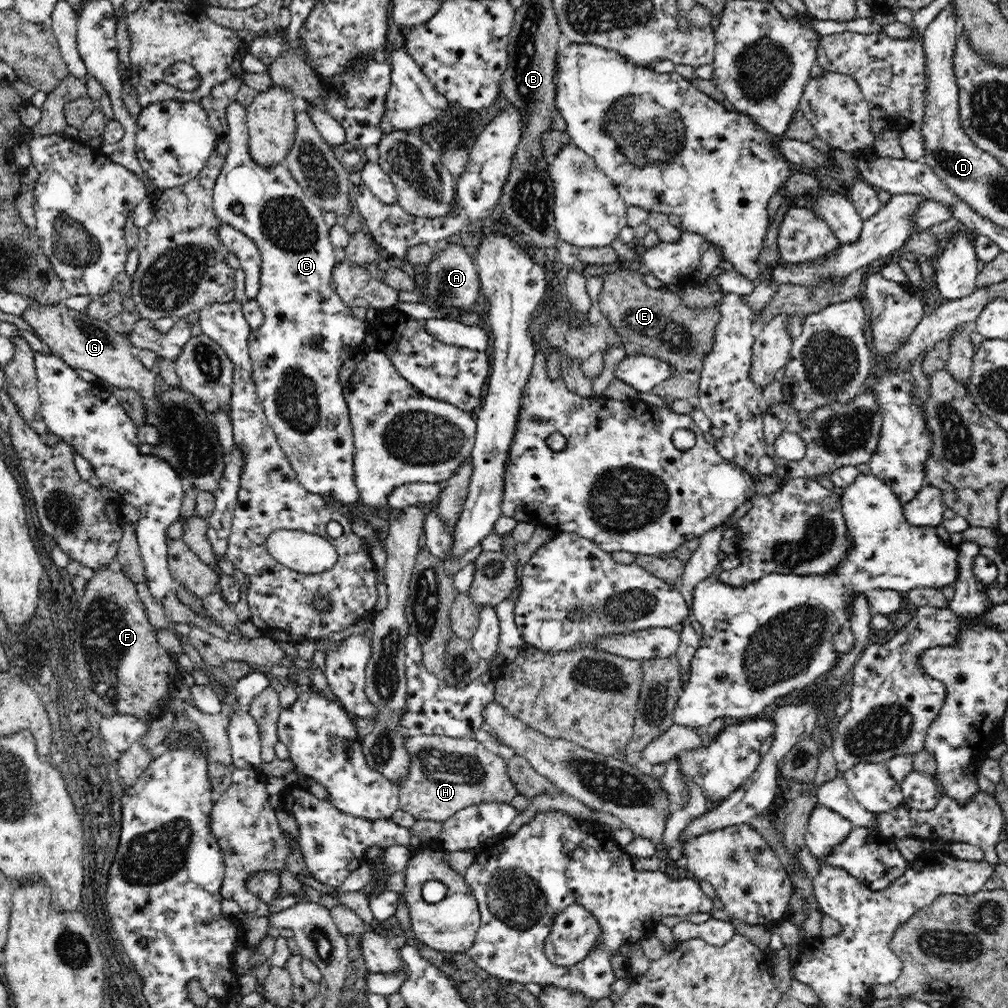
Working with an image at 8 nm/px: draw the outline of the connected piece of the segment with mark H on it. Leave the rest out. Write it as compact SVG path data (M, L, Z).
M408 734L403 745L409 754L409 767L407 775L399 784L399 808L412 814L418 821L444 822L466 806L492 801L511 803L513 798L520 795L517 786L507 773L505 759L492 751L488 751L481 742L474 738Z

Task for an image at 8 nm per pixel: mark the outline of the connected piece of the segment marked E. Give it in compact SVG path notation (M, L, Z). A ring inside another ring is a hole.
M604 284L604 291L598 297L598 306L602 314L608 318L621 338L622 346L628 346L635 354L658 358L673 368L673 375L657 384L652 394L670 396L674 399L694 400L699 388L699 375L704 358L714 344L714 330L720 322L720 311L716 306L705 309L692 309L680 301L680 297L663 288L652 289L644 284Z

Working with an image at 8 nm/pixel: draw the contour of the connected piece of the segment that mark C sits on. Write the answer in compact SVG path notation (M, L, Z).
M237 101L228 104L226 108L226 120L228 121L228 143L229 151L226 155L226 160L212 190L212 207L216 217L220 219L222 224L230 225L236 230L240 230L250 238L259 248L261 254L261 269L260 269L260 288L255 299L260 303L260 308L264 313L264 322L256 329L251 329L249 336L249 357L251 358L251 365L253 368L253 379L255 382L256 392L262 408L264 409L269 426L272 428L274 435L277 437L279 446L282 448L284 455L290 462L291 468L297 473L297 481L299 484L311 494L322 496L325 500L332 502L338 501L344 505L356 503L361 501L361 495L354 481L354 433L352 433L352 423L350 423L350 416L345 395L343 394L343 383L338 379L338 370L340 366L355 356L361 348L365 346L364 337L368 332L366 330L367 321L360 320L352 315L352 309L342 298L338 296L336 290L330 287L331 272L334 265L337 263L335 258L335 247L329 240L329 228L324 221L322 215L323 210L312 202L304 193L304 189L298 184L294 175L290 173L285 162L279 163L278 166L265 167L258 165L254 159L250 158L249 148L249 134L247 121L247 108L240 105Z

